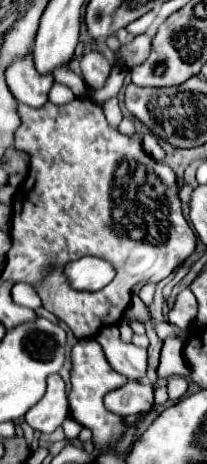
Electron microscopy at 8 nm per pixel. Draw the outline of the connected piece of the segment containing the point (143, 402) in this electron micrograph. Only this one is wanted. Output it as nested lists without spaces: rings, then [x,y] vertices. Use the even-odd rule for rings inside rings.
[[[128,382],[126,386],[108,392],[104,396],[104,404],[110,412],[120,416],[132,416],[132,414],[146,414],[154,406],[154,386],[140,384],[140,382]]]

